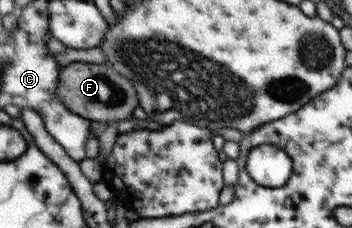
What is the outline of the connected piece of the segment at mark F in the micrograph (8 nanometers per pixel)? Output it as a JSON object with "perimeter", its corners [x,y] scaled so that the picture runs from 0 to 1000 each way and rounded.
{"perimeter":[[[205,272],[179,294],[165,329],[165,382],[159,425],[207,500],[227,509],[256,535],[276,531],[290,548],[355,531],[378,513],[381,482],[395,465],[392,412],[381,395],[364,342],[335,325],[335,311],[313,281],[267,281],[239,272]]]}

